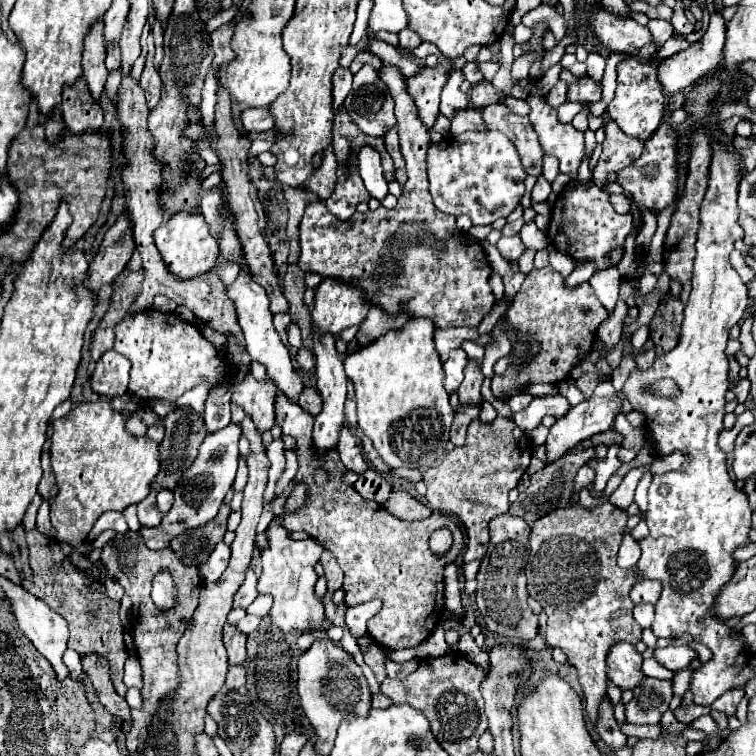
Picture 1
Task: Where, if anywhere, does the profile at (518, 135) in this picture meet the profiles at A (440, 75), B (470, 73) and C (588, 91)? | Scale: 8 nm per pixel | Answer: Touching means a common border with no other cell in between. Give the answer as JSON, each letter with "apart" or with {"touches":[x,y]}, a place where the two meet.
{"A":"apart","B":"apart","C":"apart"}

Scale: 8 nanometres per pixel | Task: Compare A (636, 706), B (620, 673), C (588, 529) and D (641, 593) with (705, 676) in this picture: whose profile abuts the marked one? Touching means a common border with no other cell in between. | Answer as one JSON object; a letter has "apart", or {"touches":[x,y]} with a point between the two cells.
{"A":"apart","B":"apart","C":{"touches":[639,572]},"D":{"touches":[660,584]}}

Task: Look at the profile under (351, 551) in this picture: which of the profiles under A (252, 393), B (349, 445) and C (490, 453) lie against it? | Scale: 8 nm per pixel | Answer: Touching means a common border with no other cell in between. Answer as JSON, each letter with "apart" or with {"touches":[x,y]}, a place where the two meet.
{"A":{"touches":[274,408]},"B":{"touches":[340,460]},"C":{"touches":[460,524]}}

